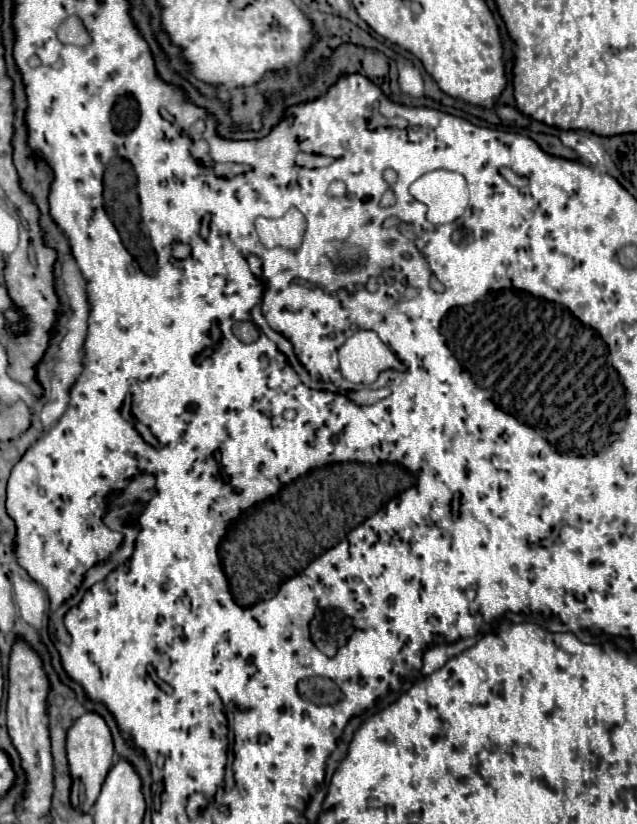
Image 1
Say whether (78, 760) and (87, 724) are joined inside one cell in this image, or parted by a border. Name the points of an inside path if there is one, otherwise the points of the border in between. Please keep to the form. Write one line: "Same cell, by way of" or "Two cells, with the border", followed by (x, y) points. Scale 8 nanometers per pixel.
Same cell, by way of (86, 738)

